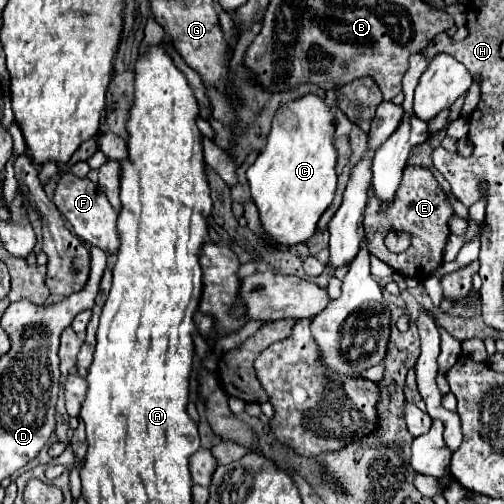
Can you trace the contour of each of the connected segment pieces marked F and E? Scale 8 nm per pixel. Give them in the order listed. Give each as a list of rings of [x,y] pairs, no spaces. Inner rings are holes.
[[[74,174],[60,176],[58,188],[56,188],[56,194],[54,194],[52,202],[58,206],[58,210],[68,220],[68,224],[72,226],[72,230],[74,230],[74,234],[78,238],[82,238],[84,242],[88,242],[92,246],[98,246],[106,254],[116,254],[118,236],[114,232],[114,224],[116,224],[118,212],[110,206],[110,202],[106,200],[104,192],[92,180],[78,178]]]
[[[406,166],[402,184],[396,192],[396,200],[390,206],[390,210],[378,212],[378,202],[370,190],[368,210],[366,210],[366,218],[364,218],[366,238],[370,240],[368,248],[376,258],[386,262],[400,276],[426,280],[444,262],[442,260],[444,258],[444,246],[446,246],[448,236],[450,236],[448,222],[452,216],[454,216],[454,208],[452,208],[446,192],[442,190],[440,182],[434,178],[432,170],[422,168],[422,166]],[[388,232],[408,232],[410,234],[408,250],[404,250],[400,254],[390,252],[384,244],[384,238],[388,236]]]

